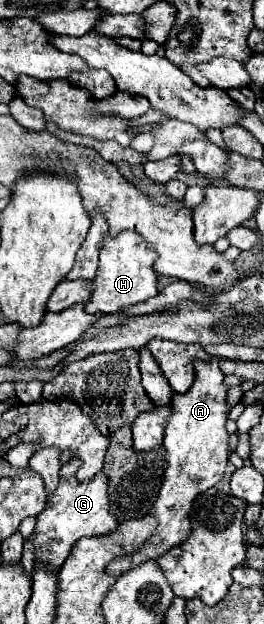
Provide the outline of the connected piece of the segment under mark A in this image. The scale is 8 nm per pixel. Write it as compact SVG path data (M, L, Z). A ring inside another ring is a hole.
M212 357L210 363L196 361L196 381L186 393L176 393L172 397L172 415L166 423L164 431L164 449L166 449L166 471L162 479L162 487L158 493L156 503L152 505L150 513L158 519L158 527L154 529L152 537L132 555L124 555L114 559L106 573L118 579L122 573L146 563L148 559L158 559L160 555L168 553L172 547L182 545L190 535L190 507L198 493L214 487L226 469L228 463L228 433L226 433L226 391L228 387L222 383L224 375L218 367L220 357Z

